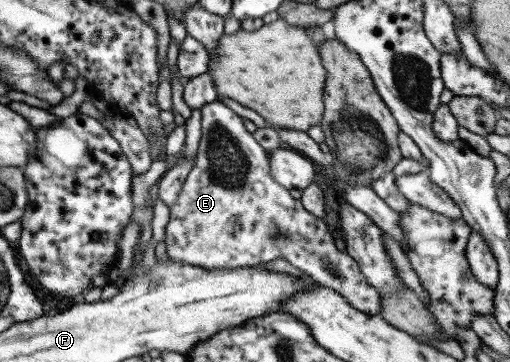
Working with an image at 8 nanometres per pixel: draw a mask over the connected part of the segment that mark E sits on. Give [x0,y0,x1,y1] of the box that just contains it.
[165,101,382,316]

